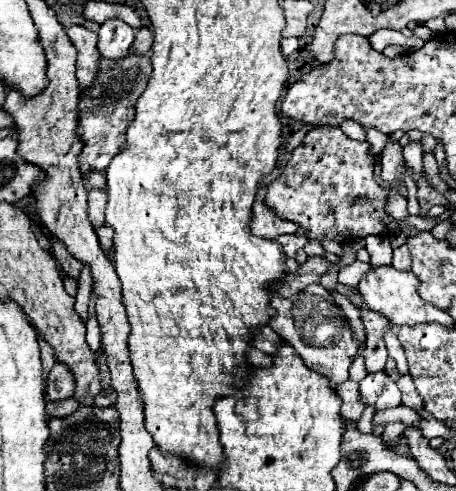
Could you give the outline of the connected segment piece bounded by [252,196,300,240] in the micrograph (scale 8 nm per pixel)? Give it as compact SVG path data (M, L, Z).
M262 196L254 202L254 220L252 220L252 232L260 238L278 238L282 234L296 234L298 232L298 224L296 222L288 222L284 218L280 218L274 210L270 210Z

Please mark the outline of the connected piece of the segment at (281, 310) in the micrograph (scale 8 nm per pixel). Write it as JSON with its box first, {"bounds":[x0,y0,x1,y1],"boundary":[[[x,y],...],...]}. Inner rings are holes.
{"bounds":[270,286,358,386],"boundary":[[[308,286],[304,292],[292,298],[274,296],[272,308],[276,308],[278,314],[270,326],[294,346],[294,350],[308,364],[308,368],[314,368],[316,372],[330,378],[334,386],[348,380],[348,368],[352,358],[356,356],[358,344],[352,340],[350,324],[344,318],[342,308],[334,302],[334,296],[324,286]]]}

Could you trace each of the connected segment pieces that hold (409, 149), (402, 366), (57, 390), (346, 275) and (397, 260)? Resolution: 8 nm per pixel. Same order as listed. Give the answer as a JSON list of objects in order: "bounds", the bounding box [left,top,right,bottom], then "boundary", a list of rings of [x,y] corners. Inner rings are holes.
[{"bounds":[404,140,422,180],"boundary":[[[410,140],[404,146],[404,160],[414,170],[414,180],[418,180],[418,174],[422,172],[422,144]]]},{"bounds":[384,330,410,374],"boundary":[[[388,330],[384,334],[384,340],[386,340],[386,348],[390,352],[390,358],[394,358],[396,364],[398,364],[398,372],[400,374],[410,374],[408,364],[406,364],[406,356],[404,356],[404,348],[402,348],[398,336],[396,336],[396,330]]]},{"bounds":[46,362,76,401],"boundary":[[[58,362],[48,374],[48,388],[46,388],[48,398],[52,401],[64,400],[74,396],[74,390],[76,390],[76,380],[72,370],[66,364]]]},{"bounds":[338,260,372,286],"boundary":[[[356,260],[356,262],[340,268],[340,272],[338,272],[338,282],[346,284],[346,286],[358,286],[360,278],[362,278],[366,272],[370,272],[370,270],[372,270],[372,264],[366,264],[366,262],[358,262],[358,260]]]},{"bounds":[392,244,411,271],"boundary":[[[406,244],[394,249],[394,262],[392,262],[392,266],[400,271],[411,270],[411,254]]]}]

